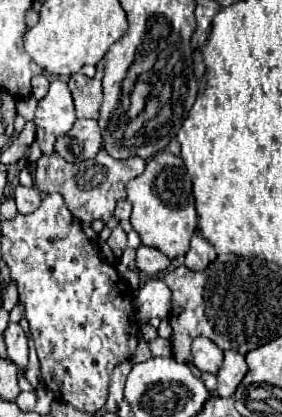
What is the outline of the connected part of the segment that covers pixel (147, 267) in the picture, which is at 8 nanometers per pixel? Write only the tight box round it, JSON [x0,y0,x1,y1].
[136,245,170,275]

